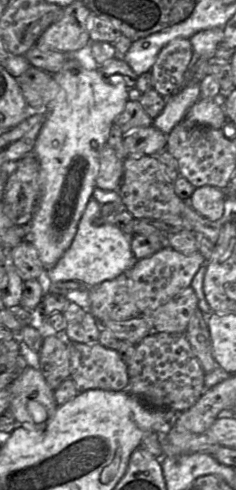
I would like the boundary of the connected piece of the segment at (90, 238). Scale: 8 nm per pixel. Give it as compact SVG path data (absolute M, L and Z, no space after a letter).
M94 189L93 196L79 221L77 233L70 247L55 266L45 272L43 278L45 284L80 281L89 287L93 287L104 281L113 280L130 269L136 260L131 249L132 237L125 234L116 225L115 214L97 219L101 213L101 205L107 203L119 204L120 202L121 197L118 190Z

